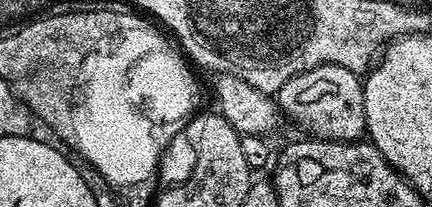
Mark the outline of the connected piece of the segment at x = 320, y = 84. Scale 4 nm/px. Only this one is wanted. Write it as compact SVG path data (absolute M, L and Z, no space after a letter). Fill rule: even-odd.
M323 64L314 70L306 70L302 74L292 76L286 86L275 93L274 99L280 106L281 113L288 116L300 128L305 128L309 137L317 140L351 140L359 141L366 132L366 102L364 101L364 85L361 77L342 66Z

